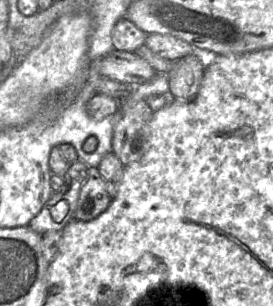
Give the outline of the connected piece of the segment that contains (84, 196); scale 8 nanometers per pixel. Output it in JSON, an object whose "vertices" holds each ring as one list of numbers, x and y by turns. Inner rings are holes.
{"vertices":[[89,167,87,178,80,190,73,219,87,222,97,218,110,205,112,198,98,168]]}

